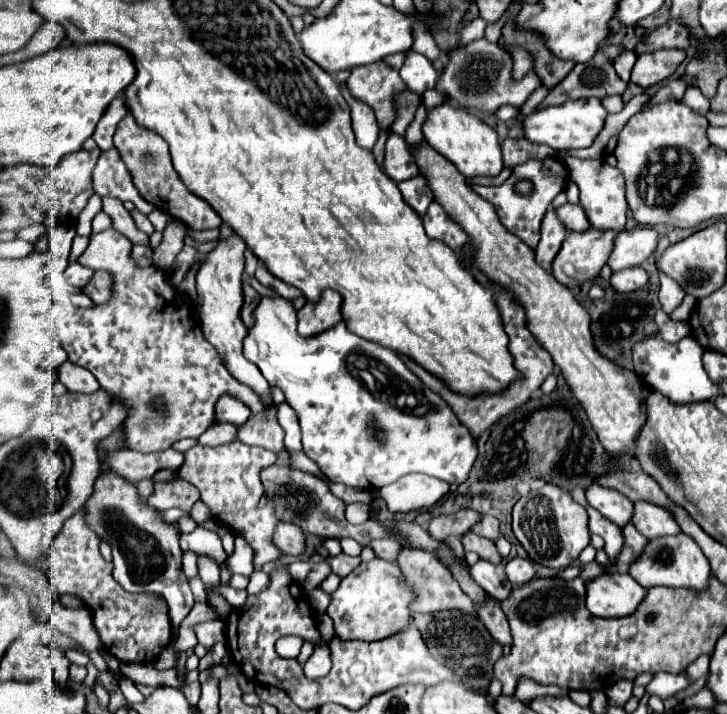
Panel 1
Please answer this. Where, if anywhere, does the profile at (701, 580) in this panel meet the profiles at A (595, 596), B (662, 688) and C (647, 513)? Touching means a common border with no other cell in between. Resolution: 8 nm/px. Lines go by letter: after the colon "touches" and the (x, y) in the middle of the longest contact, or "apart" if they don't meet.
A: touches (636, 581)
B: apart
C: touches (664, 535)

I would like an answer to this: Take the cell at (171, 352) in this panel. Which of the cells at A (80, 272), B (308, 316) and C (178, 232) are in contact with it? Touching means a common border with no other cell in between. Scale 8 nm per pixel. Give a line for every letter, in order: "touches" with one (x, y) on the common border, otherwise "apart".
A: touches (85, 265)
B: apart
C: touches (160, 267)

